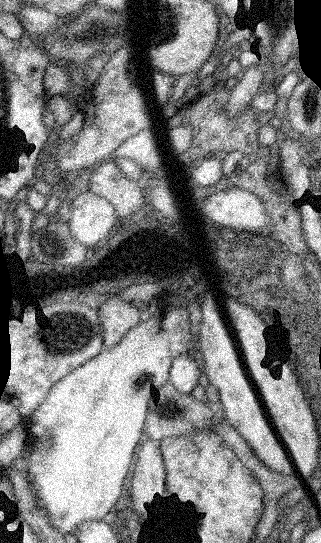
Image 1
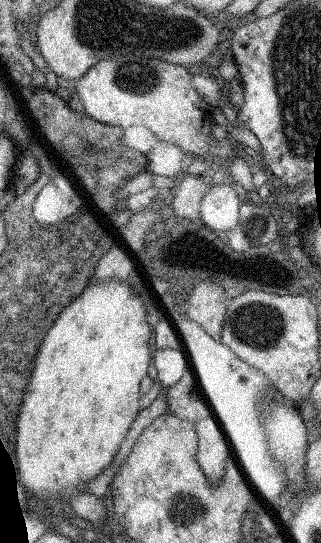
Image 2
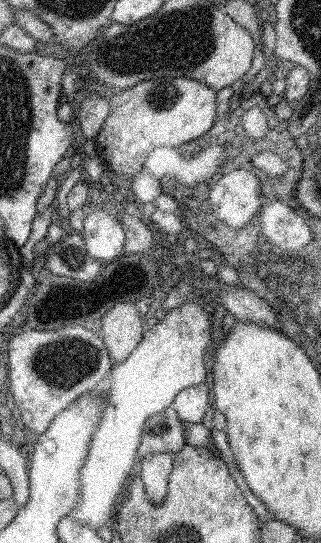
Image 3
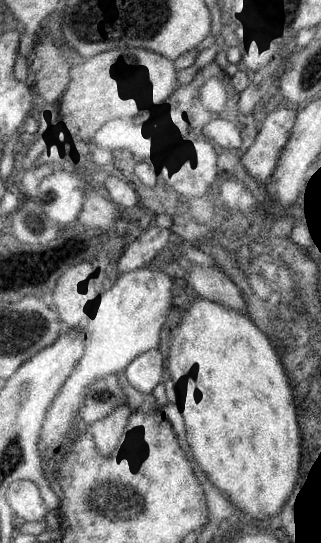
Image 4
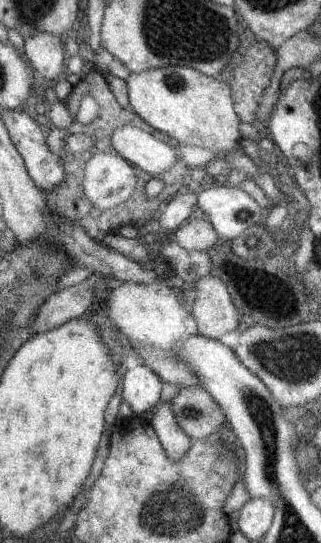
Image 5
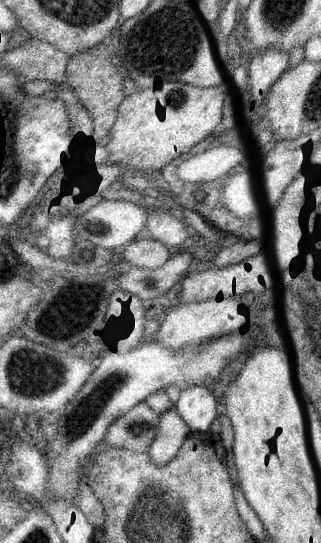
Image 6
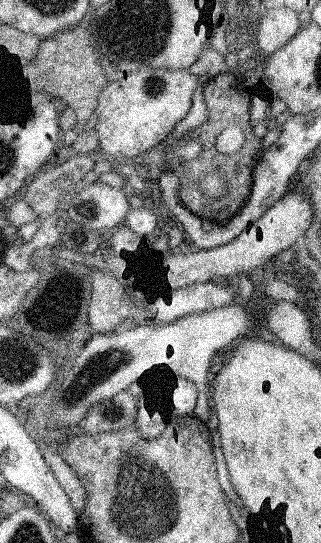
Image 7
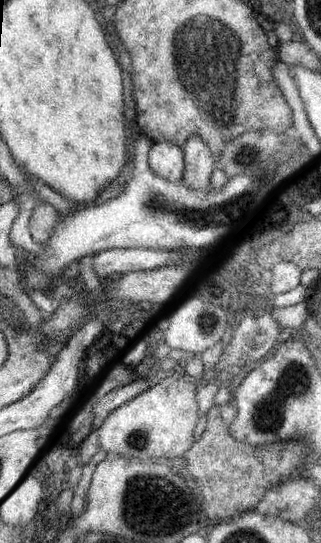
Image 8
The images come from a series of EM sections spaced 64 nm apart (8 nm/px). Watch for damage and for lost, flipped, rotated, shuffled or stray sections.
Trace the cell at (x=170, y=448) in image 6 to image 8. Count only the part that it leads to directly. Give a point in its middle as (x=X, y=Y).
(x=199, y=164)

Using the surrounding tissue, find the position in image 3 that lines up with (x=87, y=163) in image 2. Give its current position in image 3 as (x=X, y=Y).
(x=216, y=174)

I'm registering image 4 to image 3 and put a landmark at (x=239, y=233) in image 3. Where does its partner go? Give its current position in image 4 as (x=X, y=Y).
(x=193, y=201)

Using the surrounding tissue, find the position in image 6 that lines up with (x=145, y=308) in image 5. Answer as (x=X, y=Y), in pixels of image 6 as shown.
(x=196, y=323)

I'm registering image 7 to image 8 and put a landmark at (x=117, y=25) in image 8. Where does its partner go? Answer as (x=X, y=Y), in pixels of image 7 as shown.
(x=232, y=524)

